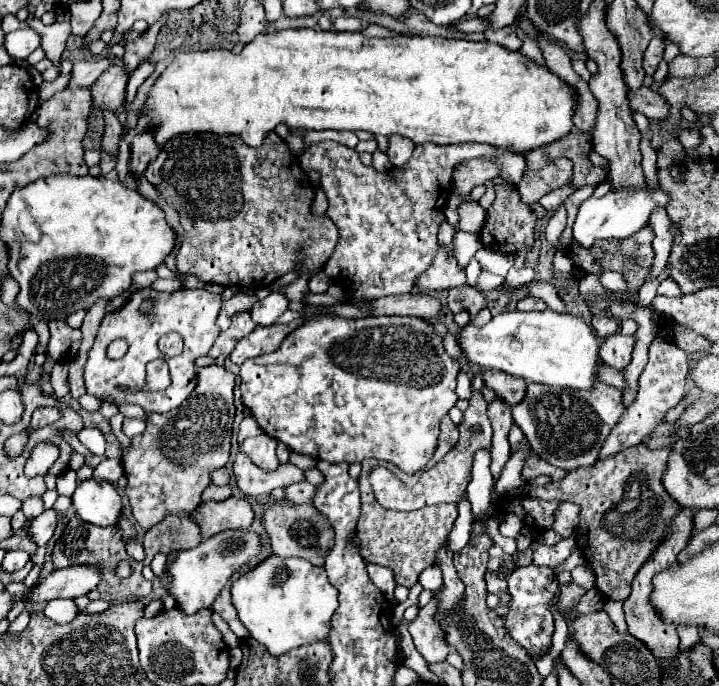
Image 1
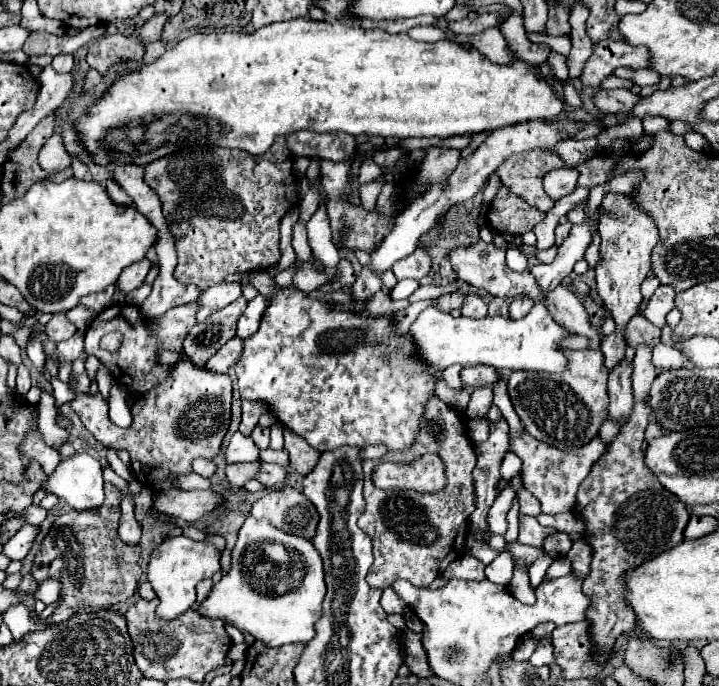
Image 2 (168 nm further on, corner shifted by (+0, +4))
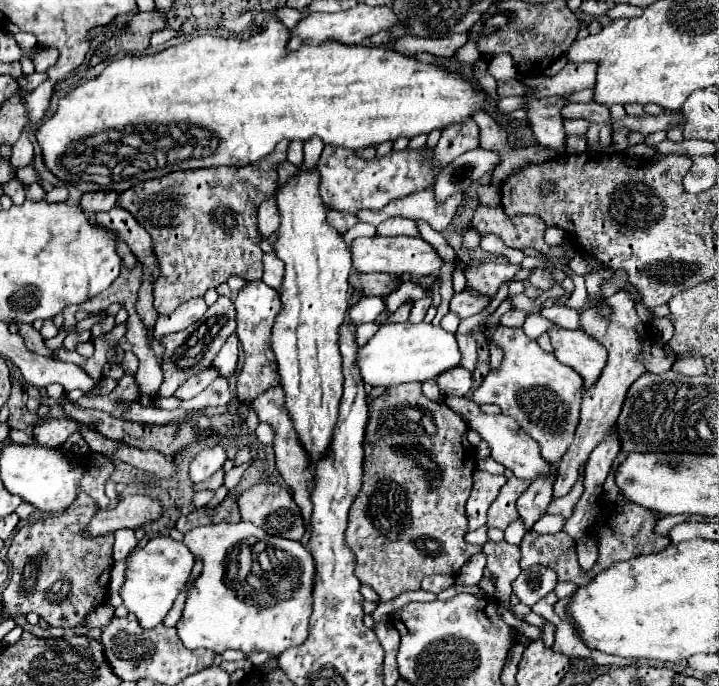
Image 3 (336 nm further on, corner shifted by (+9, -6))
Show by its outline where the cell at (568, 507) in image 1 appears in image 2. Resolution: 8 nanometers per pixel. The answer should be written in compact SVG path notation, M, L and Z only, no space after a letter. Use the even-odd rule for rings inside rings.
M527 432L519 434L517 438L509 438L509 448L523 462L521 474L523 474L525 488L541 502L541 510L547 514L561 514L575 508L575 494L579 484L585 480L591 466L607 452L607 446L601 442L601 438L593 438L589 444L573 452L559 452L557 448L541 440L535 440Z

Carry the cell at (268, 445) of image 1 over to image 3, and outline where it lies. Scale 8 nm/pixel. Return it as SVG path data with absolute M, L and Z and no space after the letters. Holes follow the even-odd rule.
M214 446L214 448L202 450L190 464L192 482L208 480L214 472L218 472L224 466L226 460L228 460L228 456L226 456L226 450L222 446Z

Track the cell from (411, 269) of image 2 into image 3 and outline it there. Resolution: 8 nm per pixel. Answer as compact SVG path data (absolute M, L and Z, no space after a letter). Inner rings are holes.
M352 272L350 282L354 288L362 288L366 296L386 296L400 288L400 276L382 272L372 272L372 274Z

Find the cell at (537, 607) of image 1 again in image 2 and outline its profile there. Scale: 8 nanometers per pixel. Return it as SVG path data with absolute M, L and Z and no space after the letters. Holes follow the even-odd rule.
M555 532L553 536L547 536L545 538L543 548L545 548L545 552L549 556L557 558L557 556L565 556L565 552L569 552L571 544L573 544L573 540L565 532Z

